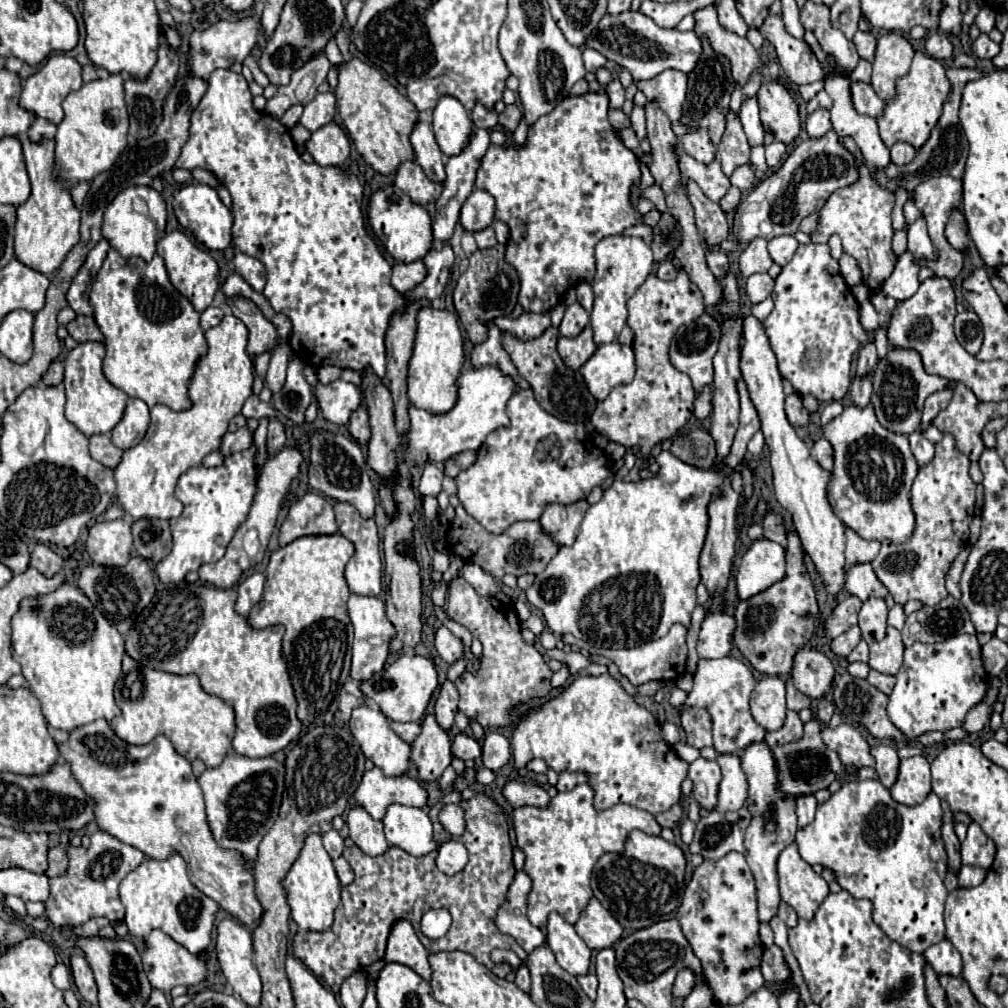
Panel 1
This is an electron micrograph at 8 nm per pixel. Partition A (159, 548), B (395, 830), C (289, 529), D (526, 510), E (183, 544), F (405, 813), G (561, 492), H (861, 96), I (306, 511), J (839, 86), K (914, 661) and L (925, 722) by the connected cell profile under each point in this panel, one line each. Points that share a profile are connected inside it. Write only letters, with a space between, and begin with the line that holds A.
A
B F
C I
D G
E
H
J
K L

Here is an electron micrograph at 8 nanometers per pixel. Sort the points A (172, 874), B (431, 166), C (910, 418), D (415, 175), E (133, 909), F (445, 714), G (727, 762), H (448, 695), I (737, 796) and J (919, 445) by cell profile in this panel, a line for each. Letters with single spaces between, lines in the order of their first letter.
A E
B
C
D
F H
G I
J

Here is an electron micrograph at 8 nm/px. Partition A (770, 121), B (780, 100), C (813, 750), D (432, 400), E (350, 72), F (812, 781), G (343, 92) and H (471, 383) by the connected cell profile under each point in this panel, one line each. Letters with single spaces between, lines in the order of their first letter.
A B
C F
D
E G
H

